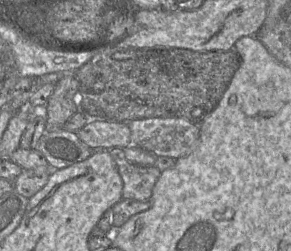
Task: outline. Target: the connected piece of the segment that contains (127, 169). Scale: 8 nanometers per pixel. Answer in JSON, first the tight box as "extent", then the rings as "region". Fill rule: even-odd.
{"extent":[109,148,161,201],"region":[[[112,148],[109,153],[123,181],[122,198],[149,201],[161,171],[155,166],[138,166],[130,163],[122,148]]]}

